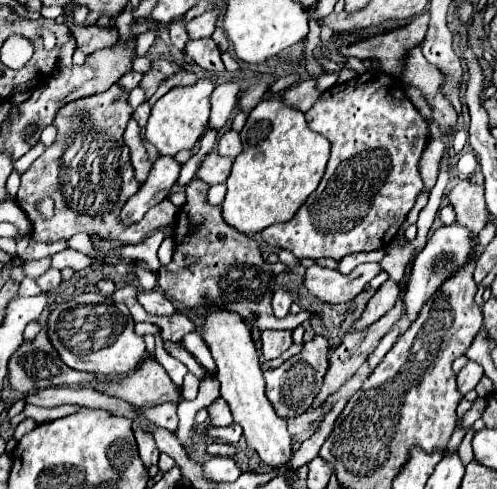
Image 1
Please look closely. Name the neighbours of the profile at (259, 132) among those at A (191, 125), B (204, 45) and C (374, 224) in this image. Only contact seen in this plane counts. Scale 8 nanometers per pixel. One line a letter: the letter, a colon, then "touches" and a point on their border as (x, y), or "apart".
A: apart
B: apart
C: touches (319, 181)

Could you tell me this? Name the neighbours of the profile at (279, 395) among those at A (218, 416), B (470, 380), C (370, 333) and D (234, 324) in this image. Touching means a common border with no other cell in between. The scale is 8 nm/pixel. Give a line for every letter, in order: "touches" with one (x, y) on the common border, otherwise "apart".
A: apart
B: apart
C: touches (323, 379)
D: touches (269, 400)

